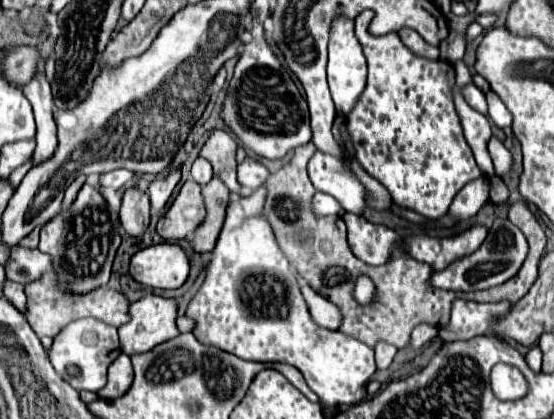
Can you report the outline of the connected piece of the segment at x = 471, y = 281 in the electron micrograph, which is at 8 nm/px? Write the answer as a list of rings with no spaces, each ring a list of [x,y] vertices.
[[[496,218],[484,244],[474,254],[450,264],[450,268],[442,272],[434,272],[430,278],[430,286],[444,288],[444,290],[462,290],[462,292],[486,290],[490,286],[498,286],[510,280],[512,276],[516,276],[526,260],[526,254],[528,254],[528,242],[524,234],[510,220]]]

